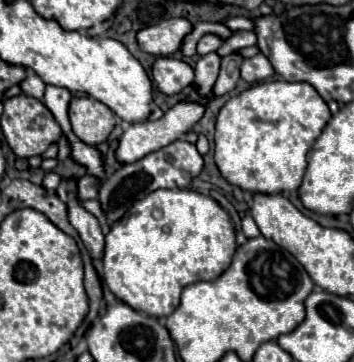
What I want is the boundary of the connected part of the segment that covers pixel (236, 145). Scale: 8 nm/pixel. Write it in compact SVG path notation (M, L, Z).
M267 80L233 96L217 114L215 164L227 182L249 190L281 194L301 186L307 152L329 122L331 112L311 84Z

